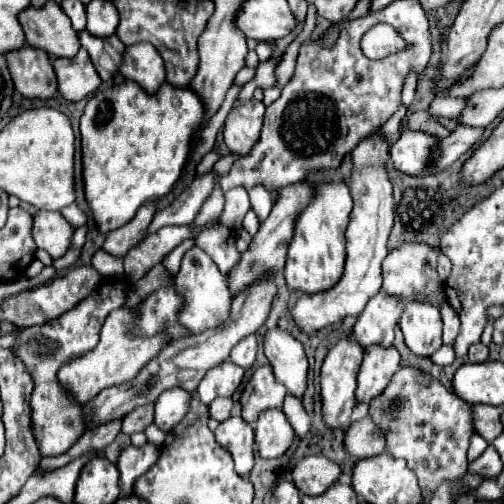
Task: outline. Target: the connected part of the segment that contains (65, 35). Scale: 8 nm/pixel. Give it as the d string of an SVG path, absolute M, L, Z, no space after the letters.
M50 1L42 9L28 7L20 13L20 25L26 33L26 41L32 47L44 49L54 57L74 57L80 49L78 31L72 29L64 11Z

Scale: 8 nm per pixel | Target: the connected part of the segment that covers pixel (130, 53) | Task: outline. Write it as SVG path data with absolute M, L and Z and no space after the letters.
M138 43L128 47L120 73L126 79L136 81L150 95L154 95L160 85L166 83L166 69L162 65L162 57L150 43Z

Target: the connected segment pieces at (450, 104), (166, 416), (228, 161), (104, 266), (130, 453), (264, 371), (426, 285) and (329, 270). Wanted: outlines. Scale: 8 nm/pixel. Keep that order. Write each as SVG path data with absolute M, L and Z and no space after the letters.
M436 97L430 107L428 107L428 113L432 117L438 117L438 119L452 119L456 117L466 105L466 99L452 99L452 97Z
M170 389L158 397L154 403L154 425L164 433L174 429L178 421L186 415L190 405L190 393L182 389Z
M230 153L227 156L219 159L214 165L213 165L213 171L217 175L226 175L228 171L230 171L233 163L238 160L240 157L238 154Z
M96 251L94 257L92 257L92 267L102 275L102 277L122 277L124 275L124 265L122 265L122 259L120 257L114 257L114 255L108 255L106 251Z
M146 443L142 447L128 445L118 455L118 469L122 477L122 495L132 495L134 481L144 475L160 457L160 447L154 443Z
M264 365L254 371L252 379L244 385L240 393L240 407L242 407L242 419L248 425L256 425L256 419L266 409L280 409L286 387L274 379L274 373L270 365Z
M404 243L392 251L388 251L384 263L382 263L382 291L386 295L402 295L406 299L416 299L424 297L430 303L438 303L442 285L438 281L436 273L436 261L438 253L422 243Z
M338 171L314 173L308 177L308 181L314 183L314 199L306 209L302 209L294 223L294 237L288 247L284 279L292 291L318 293L334 287L342 277L346 259L346 227L350 221L352 197L342 179L342 173Z

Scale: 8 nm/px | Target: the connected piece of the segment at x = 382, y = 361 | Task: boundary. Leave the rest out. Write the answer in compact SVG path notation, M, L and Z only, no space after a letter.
M374 345L374 349L366 349L364 361L358 371L358 389L356 389L356 403L370 403L372 397L378 397L386 385L390 383L390 377L400 367L400 353L390 347L382 349Z

